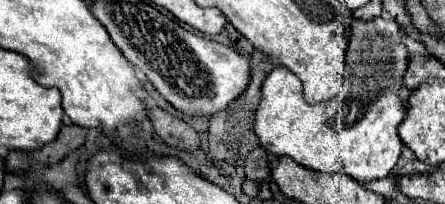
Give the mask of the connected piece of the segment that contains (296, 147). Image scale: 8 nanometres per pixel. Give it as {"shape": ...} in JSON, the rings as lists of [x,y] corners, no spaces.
{"shape":[[[377,17],[369,23],[355,21],[351,43],[347,51],[347,65],[345,65],[345,85],[341,93],[325,103],[309,105],[303,99],[303,85],[297,75],[289,73],[285,67],[275,67],[261,91],[261,103],[255,113],[255,133],[261,141],[261,147],[275,157],[291,157],[299,165],[321,171],[321,173],[347,173],[357,183],[365,185],[375,179],[383,179],[395,167],[403,143],[399,139],[397,127],[405,119],[405,101],[399,99],[399,89],[403,87],[403,73],[407,71],[409,51],[403,43],[399,43],[399,25],[393,19]]]}

